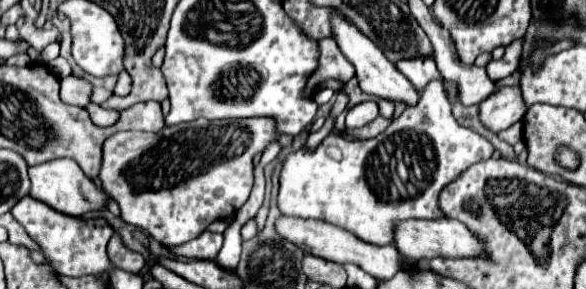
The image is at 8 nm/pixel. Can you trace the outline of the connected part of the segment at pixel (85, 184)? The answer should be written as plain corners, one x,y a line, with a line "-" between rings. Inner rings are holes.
57,158
57,160
49,160
45,164
33,166
33,168
29,168
29,176
31,176
31,196
61,214
77,218
77,216
85,216
87,212
97,212
97,210
107,208
109,194
99,190
93,184
93,180
89,180
81,172
79,164
69,158

